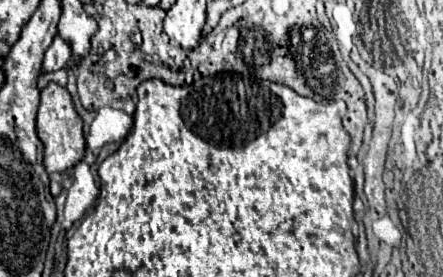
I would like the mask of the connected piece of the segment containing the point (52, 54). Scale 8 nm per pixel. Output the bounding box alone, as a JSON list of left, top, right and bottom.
[43,36,71,72]

